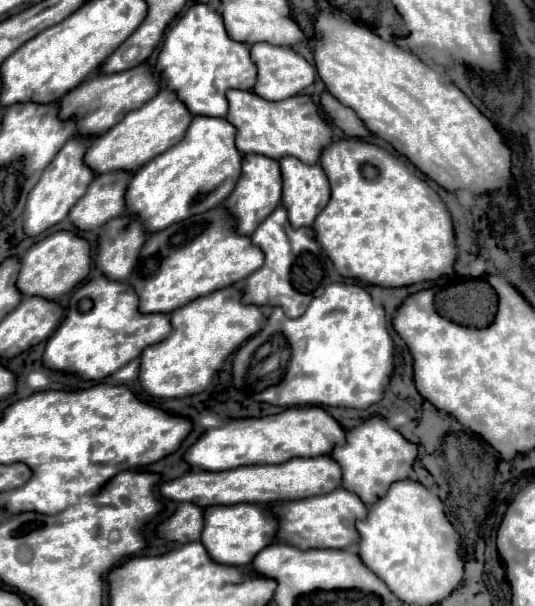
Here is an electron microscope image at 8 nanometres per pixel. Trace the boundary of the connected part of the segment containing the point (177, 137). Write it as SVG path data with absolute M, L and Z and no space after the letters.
M162 88L150 102L126 114L124 120L118 122L114 128L110 128L106 134L92 138L90 148L84 154L84 164L88 164L94 176L116 172L116 170L134 172L138 170L138 166L144 166L146 162L150 162L150 158L162 154L162 150L168 150L170 146L174 146L174 142L180 142L190 120L192 120L192 114L176 98L176 94L168 88Z

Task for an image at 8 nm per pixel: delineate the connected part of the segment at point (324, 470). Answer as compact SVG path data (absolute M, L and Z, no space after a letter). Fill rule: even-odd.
M330 456L316 458L292 458L284 464L256 464L256 466L240 466L224 472L206 472L192 470L180 478L168 480L160 484L160 496L174 502L192 502L200 508L216 506L216 504L272 504L286 502L294 498L308 498L314 494L328 494L330 490L340 486L340 466Z

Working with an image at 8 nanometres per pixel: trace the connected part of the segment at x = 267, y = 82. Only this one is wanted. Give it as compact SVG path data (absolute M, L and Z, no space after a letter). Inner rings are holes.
M258 42L250 46L250 58L258 70L258 78L256 78L256 84L252 86L252 92L266 100L284 100L284 98L296 96L306 86L310 86L316 76L316 70L312 64L308 64L300 54L284 46L272 46L266 42Z

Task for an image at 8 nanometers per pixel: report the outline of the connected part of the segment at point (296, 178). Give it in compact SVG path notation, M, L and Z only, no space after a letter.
M294 156L280 158L278 164L280 164L280 174L282 174L282 204L288 210L290 224L294 228L310 226L314 222L314 218L322 212L322 206L326 206L326 202L330 200L330 184L328 184L328 178L326 178L322 166L304 164Z

